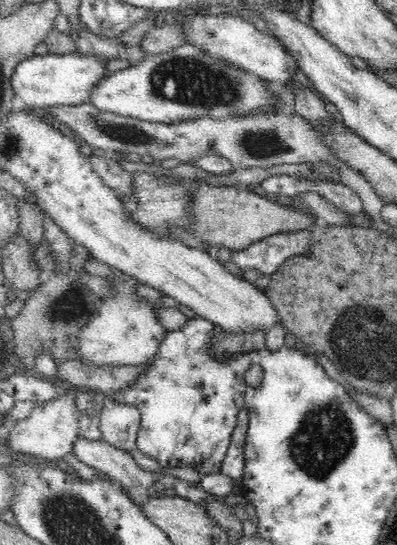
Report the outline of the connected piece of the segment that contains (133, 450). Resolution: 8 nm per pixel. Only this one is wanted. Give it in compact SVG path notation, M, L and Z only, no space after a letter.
M111 401L99 417L104 442L129 453L145 470L156 472L162 468L159 462L140 452L136 446L141 421L139 409Z

